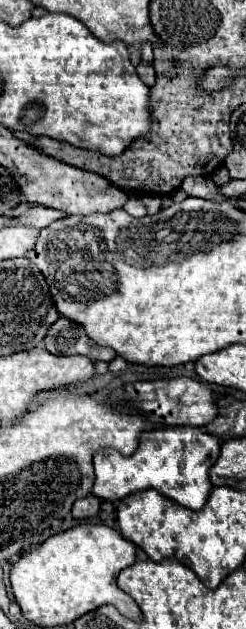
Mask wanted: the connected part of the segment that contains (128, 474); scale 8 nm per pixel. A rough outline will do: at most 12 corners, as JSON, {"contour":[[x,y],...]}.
{"contour":[[151,429],[129,457],[95,453],[93,495],[155,489],[187,509],[213,491],[219,439]]}

